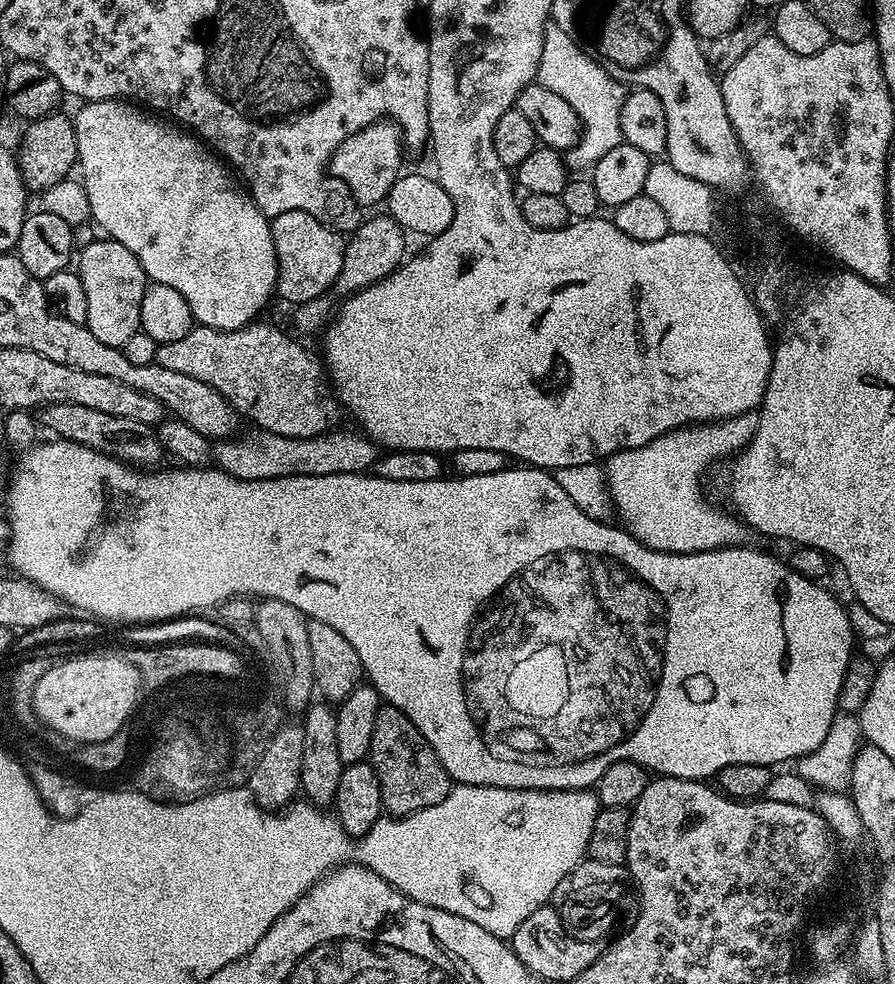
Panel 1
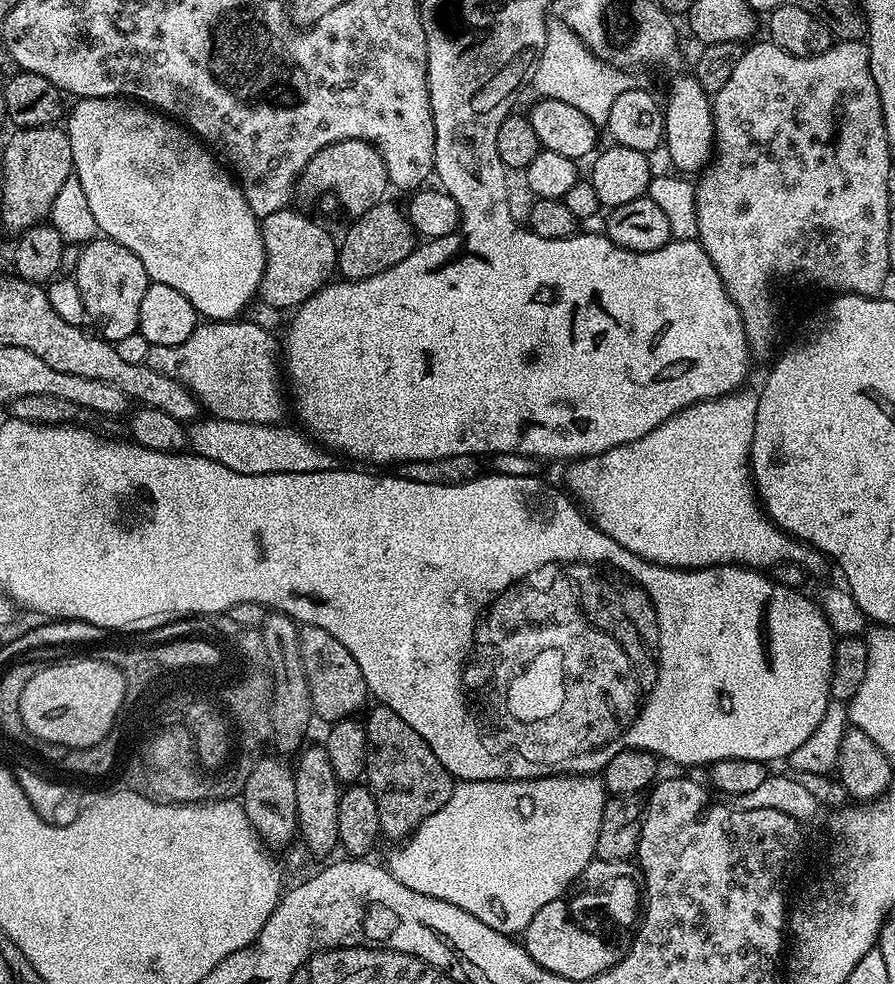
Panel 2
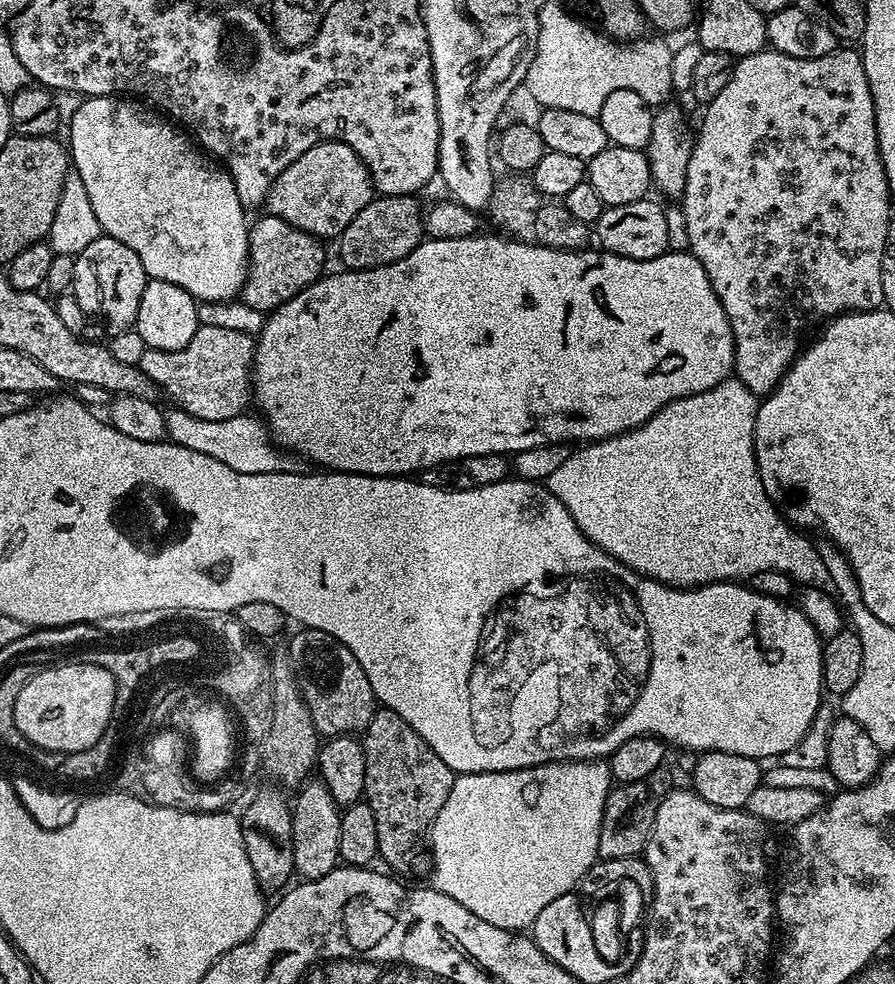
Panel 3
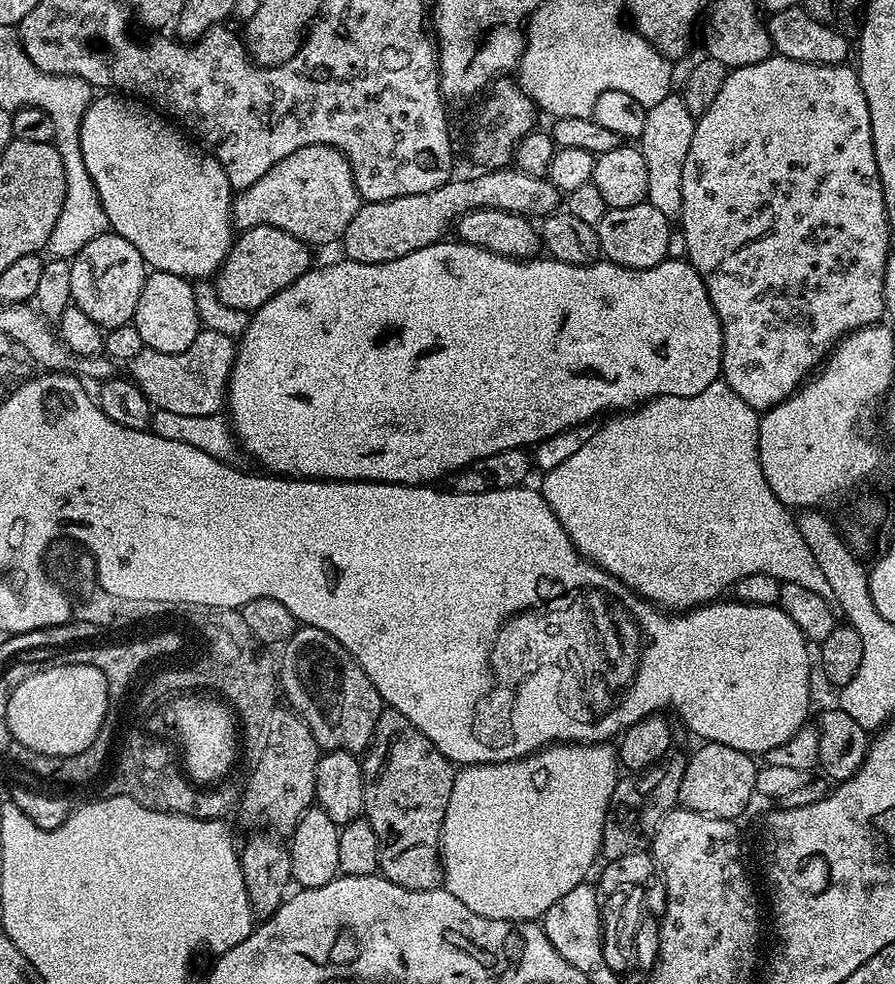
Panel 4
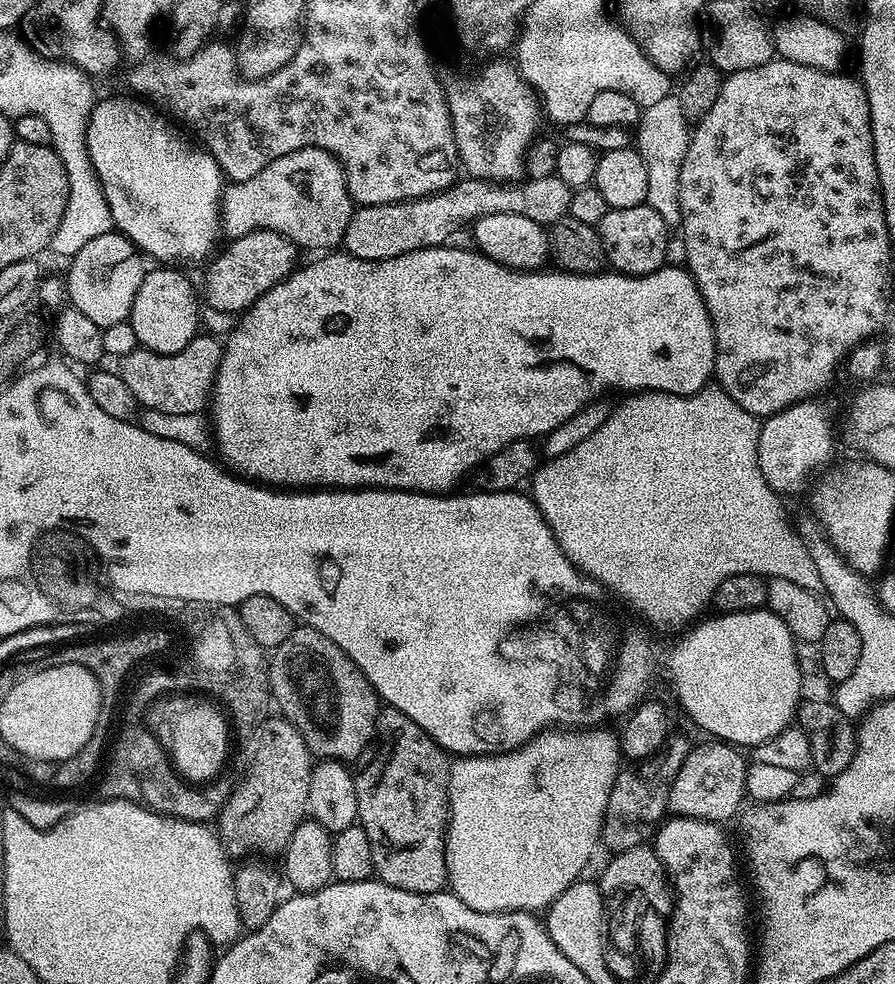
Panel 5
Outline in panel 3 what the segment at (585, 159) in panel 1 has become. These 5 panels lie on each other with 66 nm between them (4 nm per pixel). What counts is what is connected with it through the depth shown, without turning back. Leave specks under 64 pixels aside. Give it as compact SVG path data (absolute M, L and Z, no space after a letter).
M549 2L546 6L542 6L534 62L530 62L530 70L523 82L523 87L528 88L529 94L540 103L541 109L574 110L574 114L590 114L599 117L602 102L606 102L606 98L610 98L614 90L634 90L634 94L639 94L643 100L649 102L664 100L671 94L672 52L664 48L662 41L641 38L629 46L593 28L583 24L578 17L571 16L562 5L556 2Z

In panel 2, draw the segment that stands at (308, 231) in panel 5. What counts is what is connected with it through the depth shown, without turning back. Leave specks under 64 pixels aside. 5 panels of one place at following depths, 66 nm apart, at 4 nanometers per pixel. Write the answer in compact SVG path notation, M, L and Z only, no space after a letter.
M339 140L320 148L300 173L298 184L308 192L333 192L352 218L366 214L366 210L381 203L390 192L384 160L376 145L366 140Z

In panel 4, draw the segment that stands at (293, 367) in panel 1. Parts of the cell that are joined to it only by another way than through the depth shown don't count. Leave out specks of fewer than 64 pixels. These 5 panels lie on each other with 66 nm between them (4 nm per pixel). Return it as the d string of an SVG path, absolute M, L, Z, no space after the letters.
M201 330L178 354L162 354L153 348L144 347L133 360L127 361L127 375L133 384L140 387L142 394L153 409L171 410L173 414L194 414L195 416L214 416L225 407L228 390L228 375L232 373L232 363L236 357L236 344L224 332Z

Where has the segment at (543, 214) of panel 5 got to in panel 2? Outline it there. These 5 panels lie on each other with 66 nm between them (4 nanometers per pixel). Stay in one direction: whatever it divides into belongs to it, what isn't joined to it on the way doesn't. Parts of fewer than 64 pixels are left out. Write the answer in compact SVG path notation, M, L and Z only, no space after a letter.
M381 202L375 204L366 214L355 217L352 225L344 232L344 240L339 241L336 253L336 266L339 275L345 280L361 280L374 274L382 274L382 270L390 270L402 258L406 258L412 249L417 247L418 236L413 232L405 209L396 204Z

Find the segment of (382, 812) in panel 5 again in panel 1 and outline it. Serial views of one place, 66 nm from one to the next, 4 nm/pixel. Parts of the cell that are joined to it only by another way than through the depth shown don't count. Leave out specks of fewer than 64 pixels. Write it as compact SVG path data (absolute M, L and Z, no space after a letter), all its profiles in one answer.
M391 706L381 707L380 713L376 715L368 760L380 783L384 812L392 818L409 816L426 806L434 806L442 802L442 798L446 798L446 794L450 794L454 787L446 766L442 766L438 754L434 754L430 742L426 742L418 726L414 726L406 714Z

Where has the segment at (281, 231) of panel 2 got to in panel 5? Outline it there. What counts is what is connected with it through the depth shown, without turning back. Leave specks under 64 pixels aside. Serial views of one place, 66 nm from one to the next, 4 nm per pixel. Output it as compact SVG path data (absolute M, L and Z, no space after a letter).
M270 230L251 232L225 245L220 253L217 251L207 261L208 269L204 272L202 300L216 312L242 314L258 297L266 294L266 290L285 280L298 264L296 245L291 244L282 234L274 234Z

